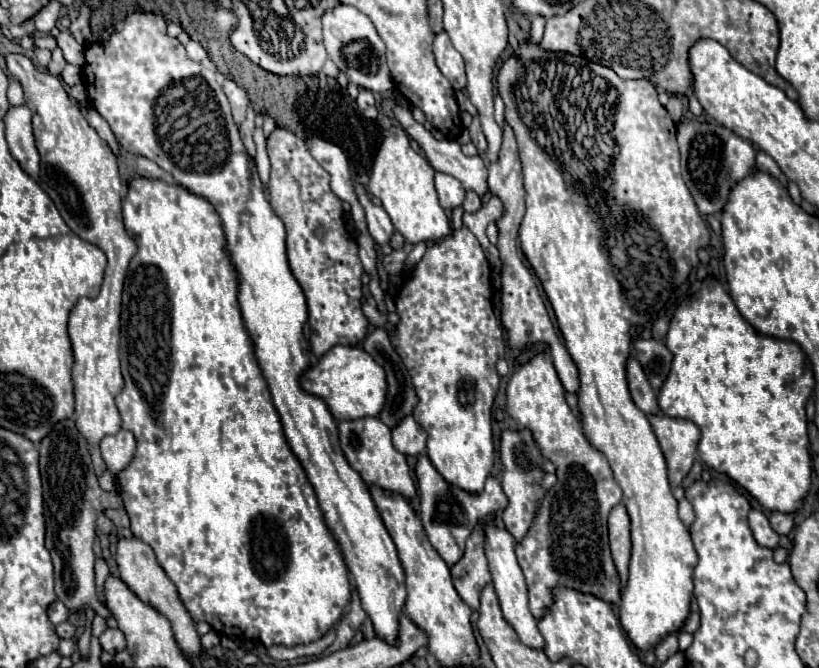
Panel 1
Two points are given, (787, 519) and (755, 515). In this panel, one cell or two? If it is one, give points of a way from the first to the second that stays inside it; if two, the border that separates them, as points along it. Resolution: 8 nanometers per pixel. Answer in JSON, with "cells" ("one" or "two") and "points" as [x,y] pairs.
{"cells":"two","points":[[767,512],[771,528],[773,528],[773,530],[780,536]]}

